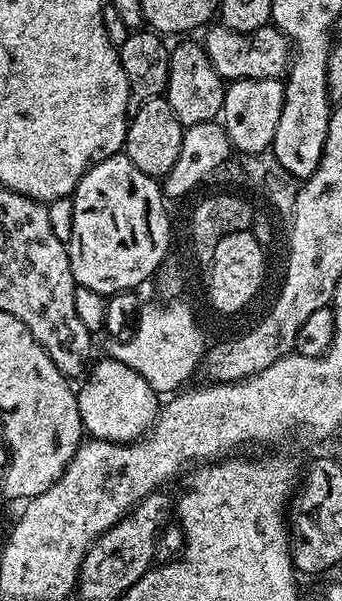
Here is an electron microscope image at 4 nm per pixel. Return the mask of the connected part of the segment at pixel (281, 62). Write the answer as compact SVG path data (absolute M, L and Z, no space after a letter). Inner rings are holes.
M221 22L205 29L200 43L208 54L212 66L216 66L216 74L220 74L223 81L255 80L268 78L277 80L285 77L292 59L290 41L282 31L273 26L267 26L251 32L234 32L226 28ZM215 27L215 28L214 28Z

